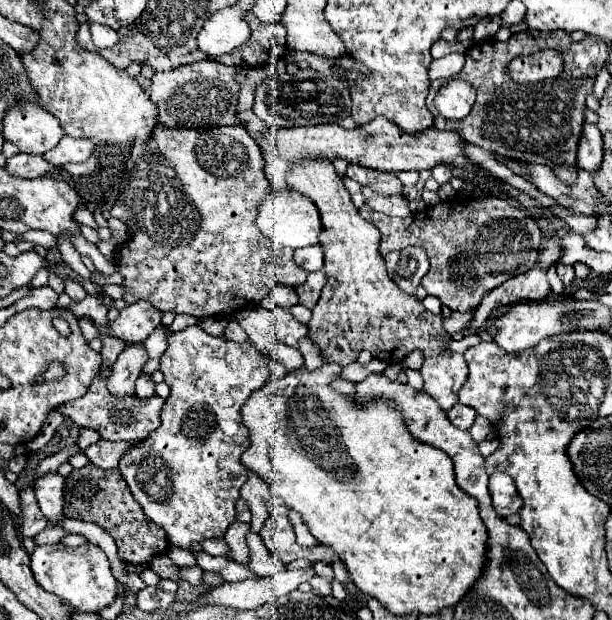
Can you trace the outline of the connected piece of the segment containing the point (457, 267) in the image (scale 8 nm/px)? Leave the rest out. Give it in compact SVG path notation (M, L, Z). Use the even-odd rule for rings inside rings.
M507 198L447 200L429 206L425 212L427 216L419 216L419 230L431 232L421 244L429 254L431 268L421 286L453 312L475 310L485 294L533 268L537 260L541 230L525 208L511 208Z

